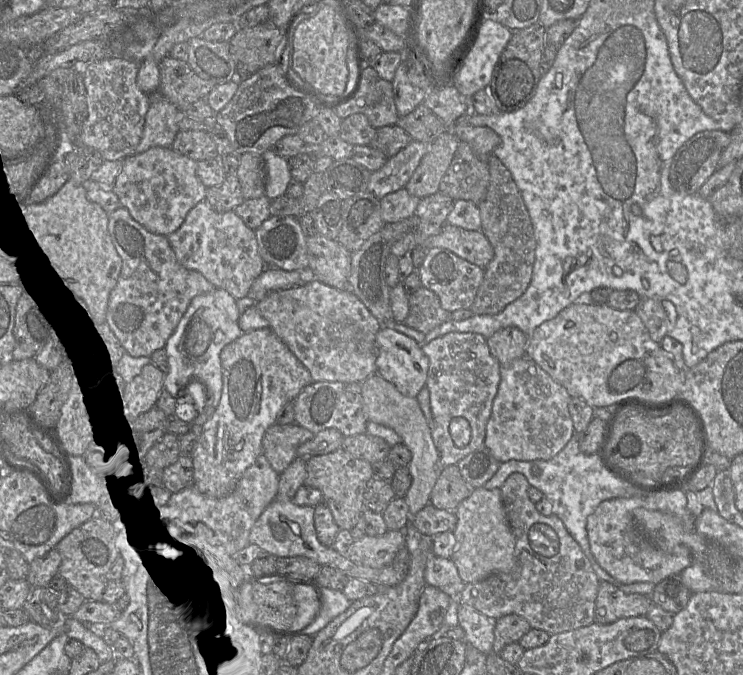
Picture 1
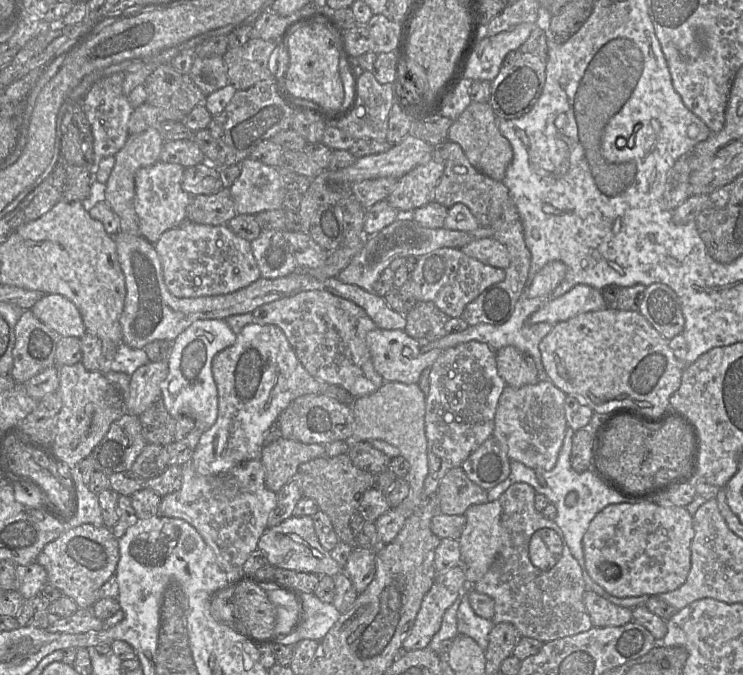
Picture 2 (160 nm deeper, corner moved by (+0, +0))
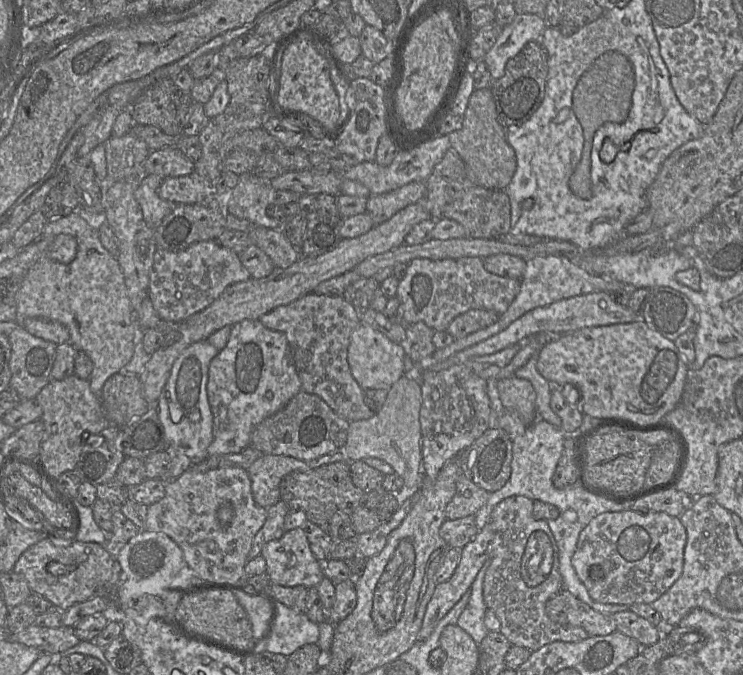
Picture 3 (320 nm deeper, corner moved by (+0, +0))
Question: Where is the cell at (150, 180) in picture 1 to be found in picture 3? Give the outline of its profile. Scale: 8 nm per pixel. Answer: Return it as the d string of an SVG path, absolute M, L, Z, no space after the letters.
M155 174L146 175L135 190L135 198L142 210L145 222L155 229L169 215L174 203L162 199L158 189L163 179Z

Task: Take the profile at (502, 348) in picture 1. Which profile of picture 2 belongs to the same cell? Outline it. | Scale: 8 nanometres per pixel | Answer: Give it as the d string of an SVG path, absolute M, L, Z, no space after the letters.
M513 346L495 351L499 376L511 387L535 384L539 381L537 369L531 357Z

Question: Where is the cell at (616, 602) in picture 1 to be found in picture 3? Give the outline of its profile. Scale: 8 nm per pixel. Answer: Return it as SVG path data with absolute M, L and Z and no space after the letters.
M566 589L549 598L545 610L554 623L581 627L589 636L605 636L616 631L611 615L597 612Z

